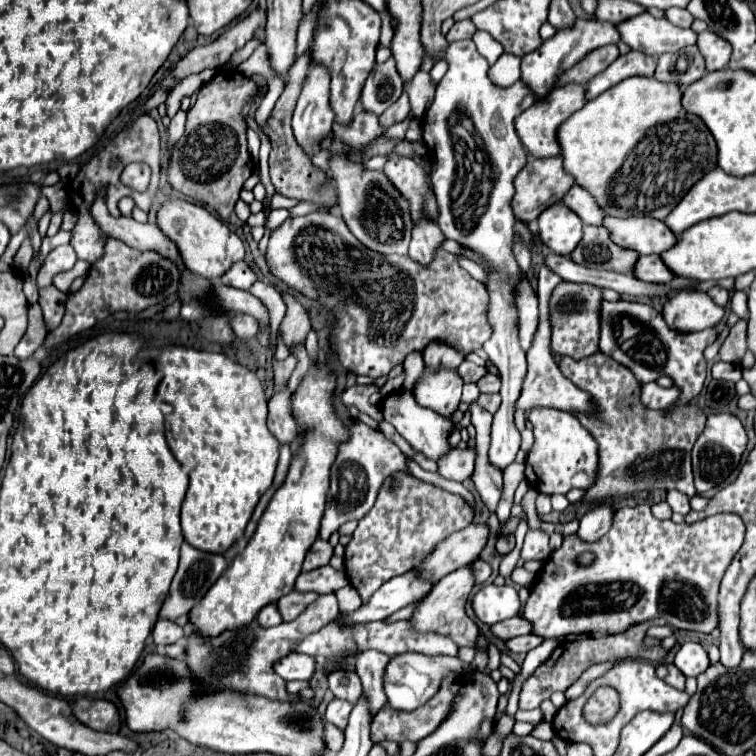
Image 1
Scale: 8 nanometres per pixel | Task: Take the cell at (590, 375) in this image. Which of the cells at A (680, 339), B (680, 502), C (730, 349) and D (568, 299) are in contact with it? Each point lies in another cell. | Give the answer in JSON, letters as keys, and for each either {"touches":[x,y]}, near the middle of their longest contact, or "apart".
{"A":{"touches":[622,365]},"B":{"touches":[678,490]},"C":"apart","D":{"touches":[577,359]}}

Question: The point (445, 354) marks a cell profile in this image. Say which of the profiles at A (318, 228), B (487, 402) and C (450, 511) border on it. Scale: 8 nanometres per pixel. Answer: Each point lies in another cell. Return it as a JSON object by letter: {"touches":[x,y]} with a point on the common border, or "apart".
{"A":{"touches":[446,345]},"B":"apart","C":"apart"}

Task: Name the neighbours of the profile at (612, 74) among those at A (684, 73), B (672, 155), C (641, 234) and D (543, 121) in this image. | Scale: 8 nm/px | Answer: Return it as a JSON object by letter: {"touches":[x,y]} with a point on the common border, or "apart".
{"A":{"touches":[656,67]},"B":{"touches":[618,83]},"C":"apart","D":{"touches":[584,93]}}

